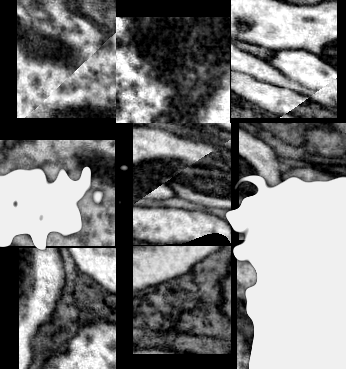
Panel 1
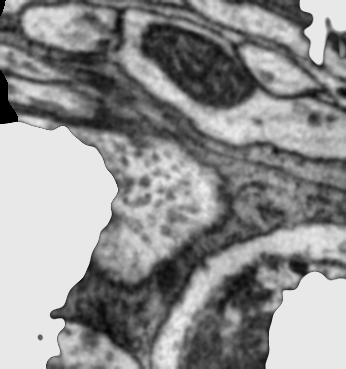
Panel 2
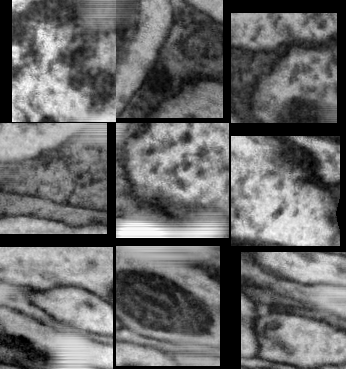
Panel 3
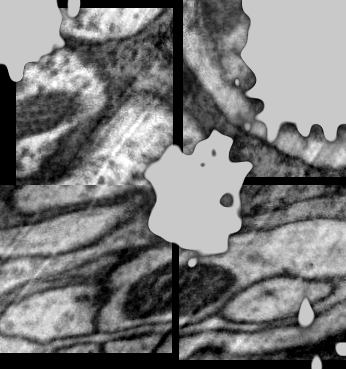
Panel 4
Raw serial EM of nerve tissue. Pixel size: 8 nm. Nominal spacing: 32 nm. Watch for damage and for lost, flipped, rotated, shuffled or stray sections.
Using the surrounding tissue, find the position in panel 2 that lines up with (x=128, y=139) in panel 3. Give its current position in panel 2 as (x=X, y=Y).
(x=211, y=224)

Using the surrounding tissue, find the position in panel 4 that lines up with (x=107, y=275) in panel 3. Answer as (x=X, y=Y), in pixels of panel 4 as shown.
(x=237, y=265)

